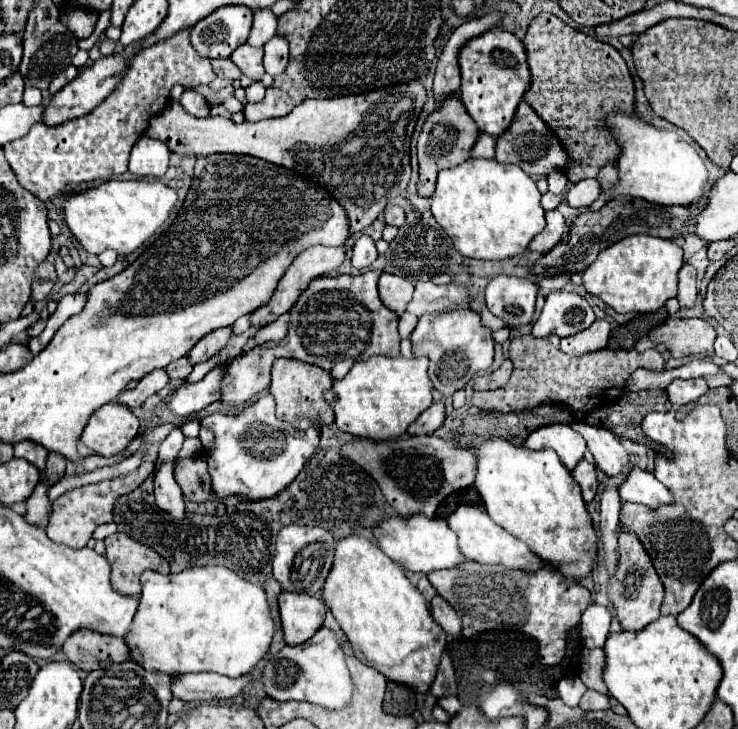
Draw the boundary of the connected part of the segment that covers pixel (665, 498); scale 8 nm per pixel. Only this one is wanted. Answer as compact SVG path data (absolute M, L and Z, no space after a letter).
M633 468L625 482L619 486L621 502L635 502L645 506L663 506L671 502L671 492L647 470Z

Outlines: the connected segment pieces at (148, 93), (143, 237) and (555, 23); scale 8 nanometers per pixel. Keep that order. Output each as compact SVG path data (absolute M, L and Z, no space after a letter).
M183 28L167 40L137 50L137 54L127 60L127 72L117 88L93 112L61 124L59 128L47 128L41 124L33 126L29 134L5 146L5 158L19 184L43 202L63 196L65 186L121 176L127 172L133 144L149 126L151 116L165 108L173 84L197 88L201 84L209 84L213 78L215 74L209 58L199 56L189 42L189 28Z
M109 180L67 196L61 208L71 234L89 254L101 254L103 250L113 248L119 256L127 256L156 236L157 228L167 220L175 202L177 192L161 182Z
M539 14L527 28L523 38L531 84L523 100L549 126L569 154L569 168L579 178L595 178L599 168L619 156L619 146L613 142L605 126L609 112L633 112L635 88L621 54L599 42L553 14Z

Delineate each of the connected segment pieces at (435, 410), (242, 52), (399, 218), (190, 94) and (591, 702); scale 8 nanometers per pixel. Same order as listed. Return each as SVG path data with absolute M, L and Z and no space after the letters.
M441 402L433 404L431 408L427 408L417 422L413 422L407 430L409 436L419 436L419 434L433 434L441 424L445 422L445 406Z
M243 44L231 54L231 60L251 80L261 80L261 76L265 74L265 70L263 70L263 48Z
M387 206L385 208L385 224L399 228L403 222L405 222L405 212L401 206Z
M185 90L179 102L185 106L185 110L189 114L195 114L197 118L209 116L209 104L207 104L207 100L199 92L195 92L195 90Z
M587 690L585 696L581 698L579 706L583 710L607 710L609 708L609 698L599 694L599 692L593 692L593 690Z

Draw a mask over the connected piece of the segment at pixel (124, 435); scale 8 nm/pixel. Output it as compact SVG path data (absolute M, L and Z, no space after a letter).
M107 404L101 406L85 426L81 442L99 456L115 456L123 452L129 442L139 434L139 420L127 406Z

